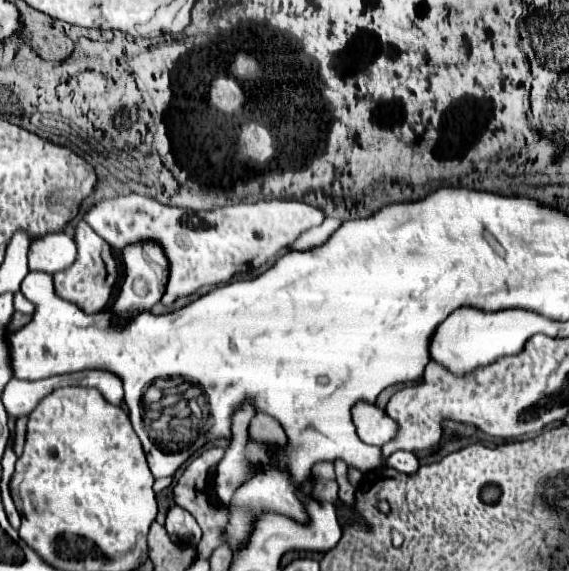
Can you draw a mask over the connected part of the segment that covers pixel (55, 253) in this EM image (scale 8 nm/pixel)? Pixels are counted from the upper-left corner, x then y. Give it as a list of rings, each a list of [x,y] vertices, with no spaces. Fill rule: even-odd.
[[[52,233],[30,243],[28,253],[28,267],[30,271],[44,271],[44,273],[58,273],[70,267],[76,261],[78,249],[72,237],[66,233]]]

